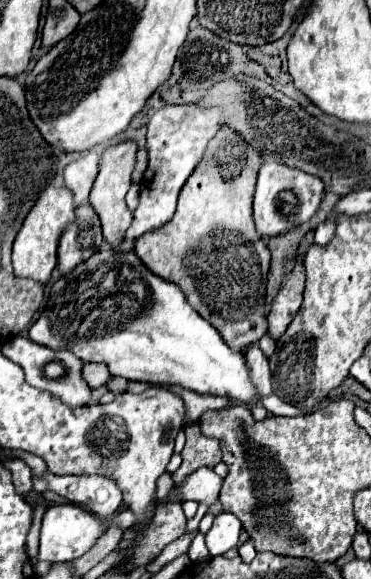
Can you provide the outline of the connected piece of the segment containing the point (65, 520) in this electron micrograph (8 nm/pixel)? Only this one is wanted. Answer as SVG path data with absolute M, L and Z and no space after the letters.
M66 502L66 504L54 504L46 510L44 518L42 518L42 530L40 530L40 554L36 560L46 560L46 562L70 562L72 558L82 556L84 552L88 552L96 540L100 538L100 534L104 534L104 530L108 530L110 526L120 526L120 528L130 528L136 522L136 516L130 510L122 510L118 512L114 518L110 520L102 520L96 518L94 514L90 514L88 510Z

